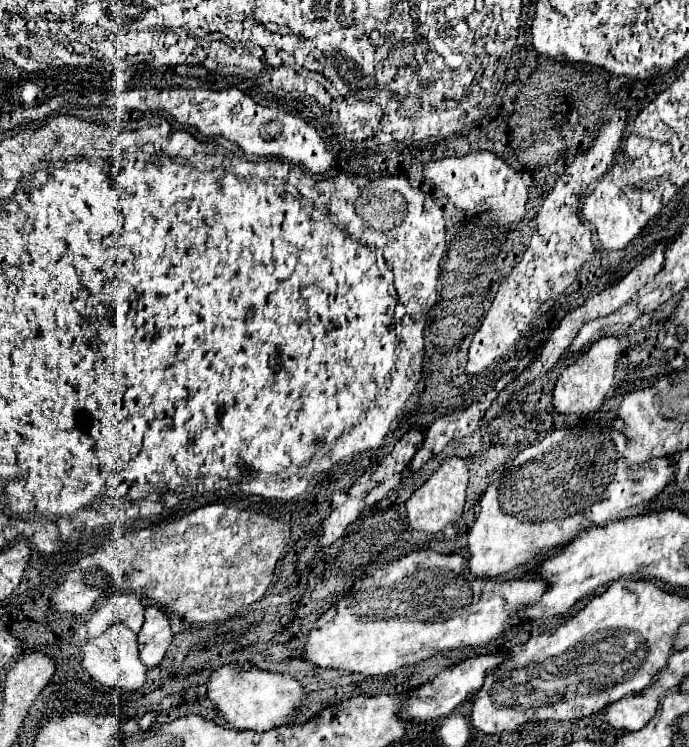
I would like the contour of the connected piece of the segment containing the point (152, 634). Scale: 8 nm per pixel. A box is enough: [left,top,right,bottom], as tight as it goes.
[138,606,172,666]

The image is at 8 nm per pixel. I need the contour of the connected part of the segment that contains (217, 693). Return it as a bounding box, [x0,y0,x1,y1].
[206,664,304,730]

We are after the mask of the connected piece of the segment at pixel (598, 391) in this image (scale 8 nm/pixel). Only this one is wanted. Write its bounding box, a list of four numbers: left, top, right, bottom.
[554,336,622,415]

